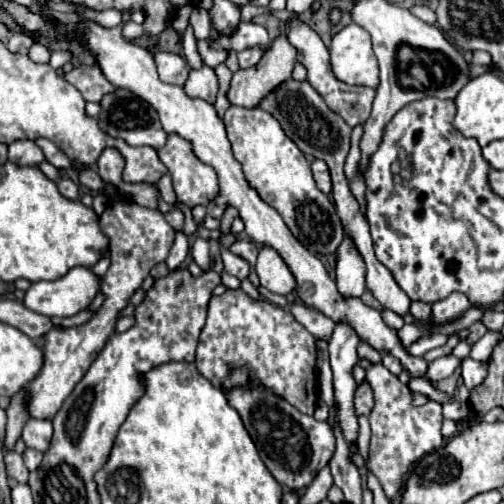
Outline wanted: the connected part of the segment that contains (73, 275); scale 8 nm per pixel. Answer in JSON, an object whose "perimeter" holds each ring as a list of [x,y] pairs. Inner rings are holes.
{"perimeter":[[[83,266],[71,268],[53,282],[35,282],[25,292],[25,306],[43,316],[73,316],[89,306],[99,292],[101,280]]]}

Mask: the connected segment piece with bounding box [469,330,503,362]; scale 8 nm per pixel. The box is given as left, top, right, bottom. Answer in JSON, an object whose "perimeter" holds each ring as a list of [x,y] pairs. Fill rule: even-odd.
{"perimeter":[[[487,330],[486,334],[473,345],[469,356],[480,362],[487,362],[501,339],[503,335],[500,332]]]}

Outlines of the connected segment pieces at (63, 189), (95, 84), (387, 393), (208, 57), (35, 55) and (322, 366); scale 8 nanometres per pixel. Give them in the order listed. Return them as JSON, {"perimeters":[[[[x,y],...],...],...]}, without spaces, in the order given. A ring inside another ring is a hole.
{"perimeters":[[[[61,178],[61,180],[57,182],[57,186],[59,186],[59,192],[61,192],[65,198],[69,198],[69,200],[77,200],[77,198],[79,198],[79,188],[77,188],[77,184],[75,184],[73,180]]],[[[79,66],[65,74],[65,80],[73,84],[87,102],[99,102],[107,92],[113,92],[113,84],[99,72],[99,66]]],[[[383,364],[367,368],[367,382],[371,384],[375,394],[375,408],[369,414],[371,444],[367,468],[379,478],[385,494],[393,498],[401,492],[403,476],[409,472],[409,468],[425,454],[443,446],[441,404],[429,400],[425,406],[411,406],[409,388],[405,384],[399,384],[397,376],[393,376]]],[[[199,40],[199,42],[197,42],[197,46],[199,46],[199,54],[201,54],[203,62],[205,62],[207,66],[211,66],[211,68],[219,66],[219,64],[221,64],[221,62],[225,62],[225,60],[227,60],[227,56],[229,56],[229,52],[227,52],[227,50],[213,50],[205,40]]],[[[35,42],[31,46],[31,50],[29,50],[29,58],[33,62],[49,62],[49,50],[47,50],[47,46],[41,44],[41,42]]],[[[317,340],[317,366],[319,366],[319,394],[321,398],[333,406],[333,372],[329,366],[329,354],[327,354],[327,342]]]]}

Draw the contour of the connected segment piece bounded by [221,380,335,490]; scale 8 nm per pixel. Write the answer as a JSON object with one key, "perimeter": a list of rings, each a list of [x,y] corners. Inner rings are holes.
{"perimeter":[[[251,380],[243,386],[221,390],[225,392],[227,402],[239,412],[261,460],[279,484],[289,490],[305,490],[317,476],[319,468],[329,464],[335,452],[335,436],[329,422],[319,422],[313,416],[301,414],[297,408],[287,404],[287,400]]]}

